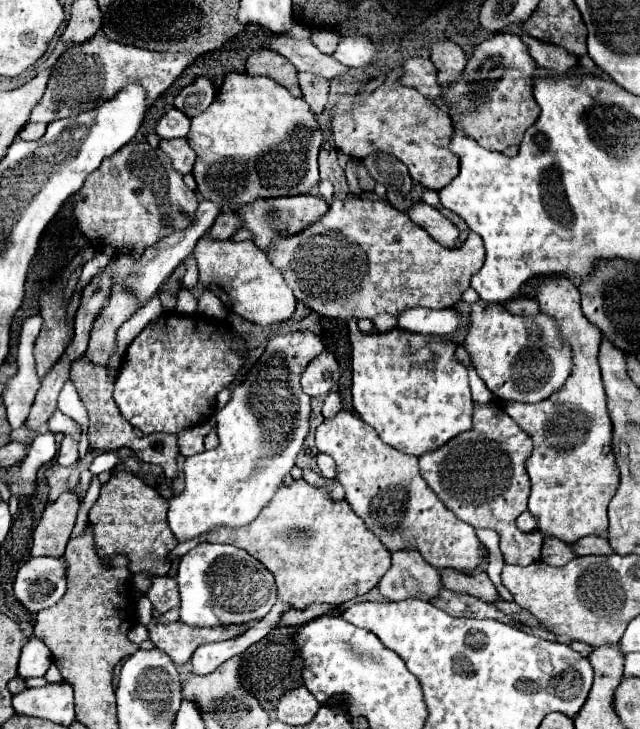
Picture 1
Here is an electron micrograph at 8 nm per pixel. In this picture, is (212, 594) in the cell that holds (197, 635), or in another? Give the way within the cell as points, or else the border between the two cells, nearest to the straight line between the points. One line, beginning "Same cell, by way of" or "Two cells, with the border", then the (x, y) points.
Two cells, with the border (179, 620), (183, 621), (184, 623), (187, 623), (188, 625), (191, 625), (192, 627), (217, 627), (231, 624), (242, 624), (255, 620), (258, 621)

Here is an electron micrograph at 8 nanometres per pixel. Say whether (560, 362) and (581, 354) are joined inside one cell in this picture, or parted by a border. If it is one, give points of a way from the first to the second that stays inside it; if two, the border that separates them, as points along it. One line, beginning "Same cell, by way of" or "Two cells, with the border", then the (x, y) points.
Two cells, with the border (504, 402), (540, 403), (540, 401), (548, 399), (556, 391), (559, 391), (572, 372), (573, 363), (570, 346), (562, 337), (557, 321), (541, 312)

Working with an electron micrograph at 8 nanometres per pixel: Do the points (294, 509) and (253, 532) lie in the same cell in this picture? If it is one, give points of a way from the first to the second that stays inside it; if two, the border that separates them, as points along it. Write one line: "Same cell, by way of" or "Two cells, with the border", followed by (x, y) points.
Same cell, by way of (276, 523)

